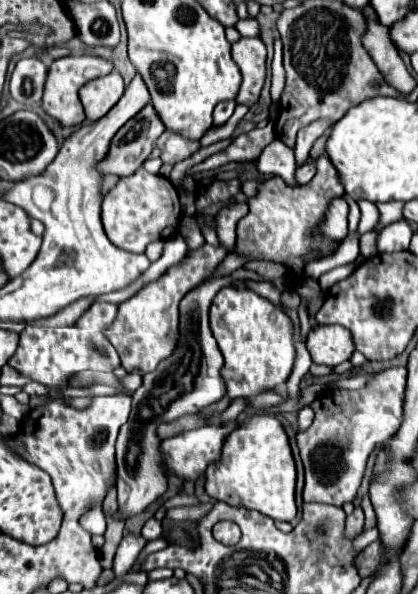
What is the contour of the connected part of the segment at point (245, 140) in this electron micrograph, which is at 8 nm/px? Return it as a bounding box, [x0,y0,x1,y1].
[187,123,275,176]

